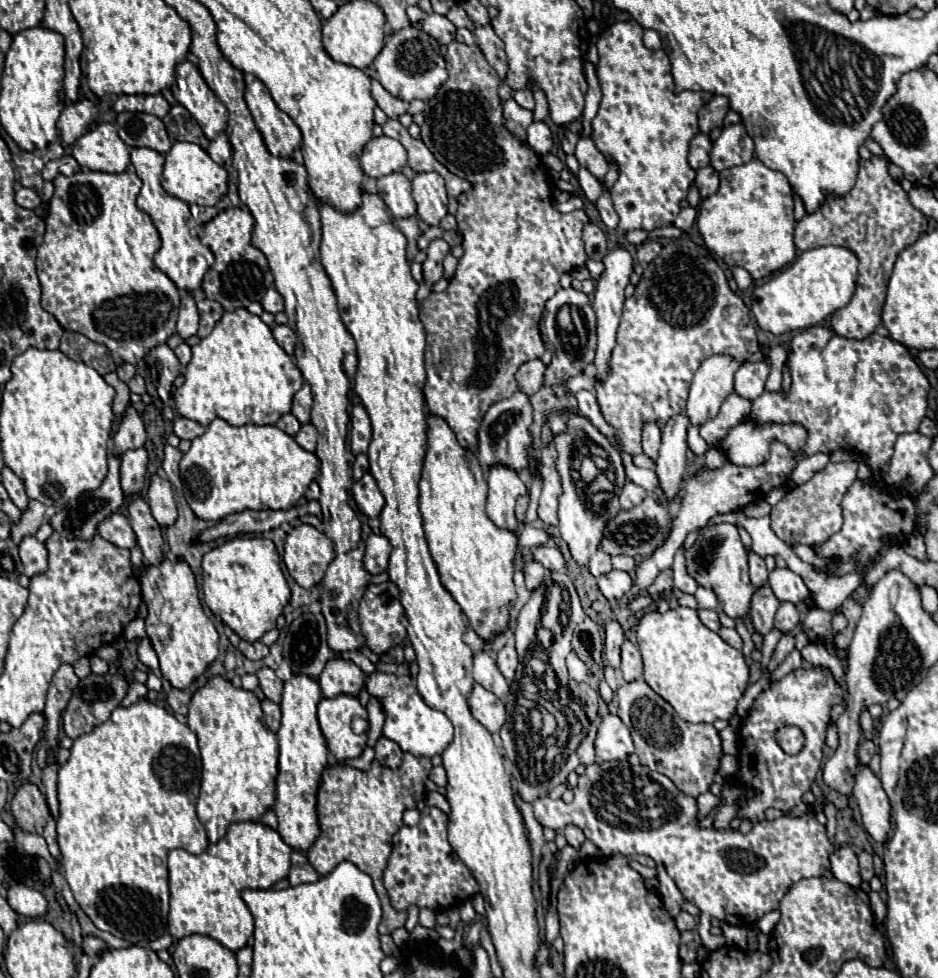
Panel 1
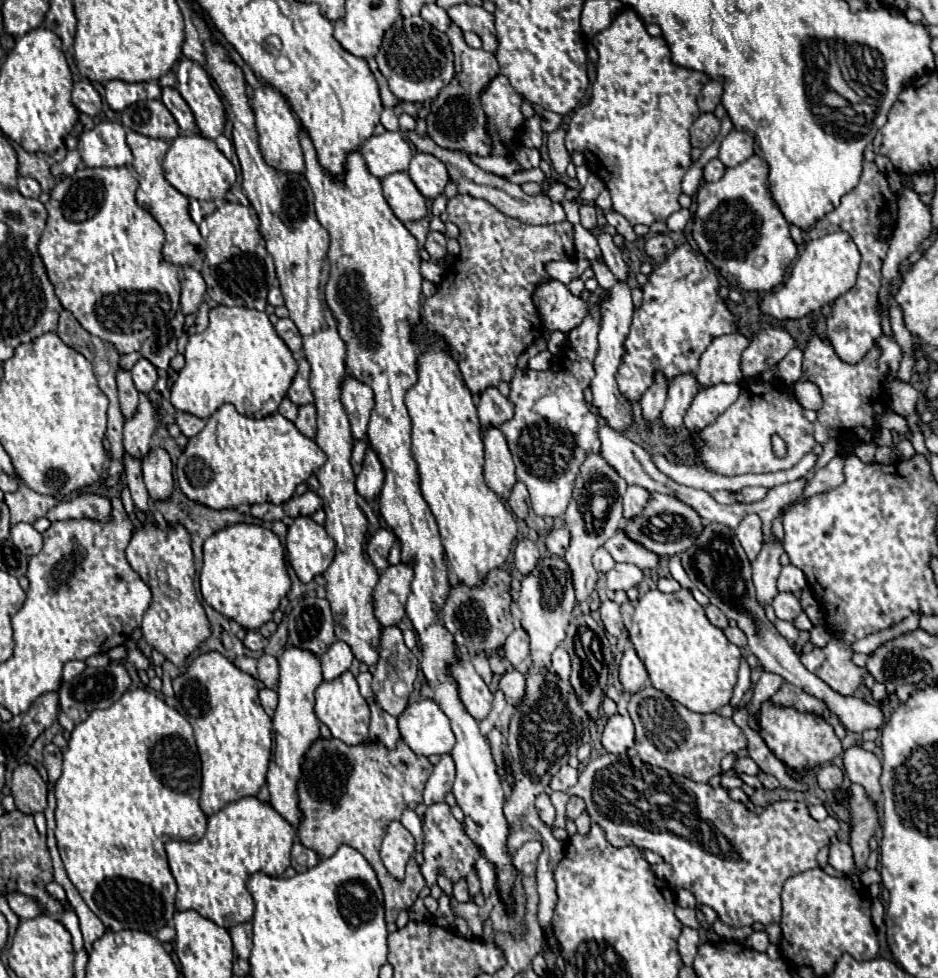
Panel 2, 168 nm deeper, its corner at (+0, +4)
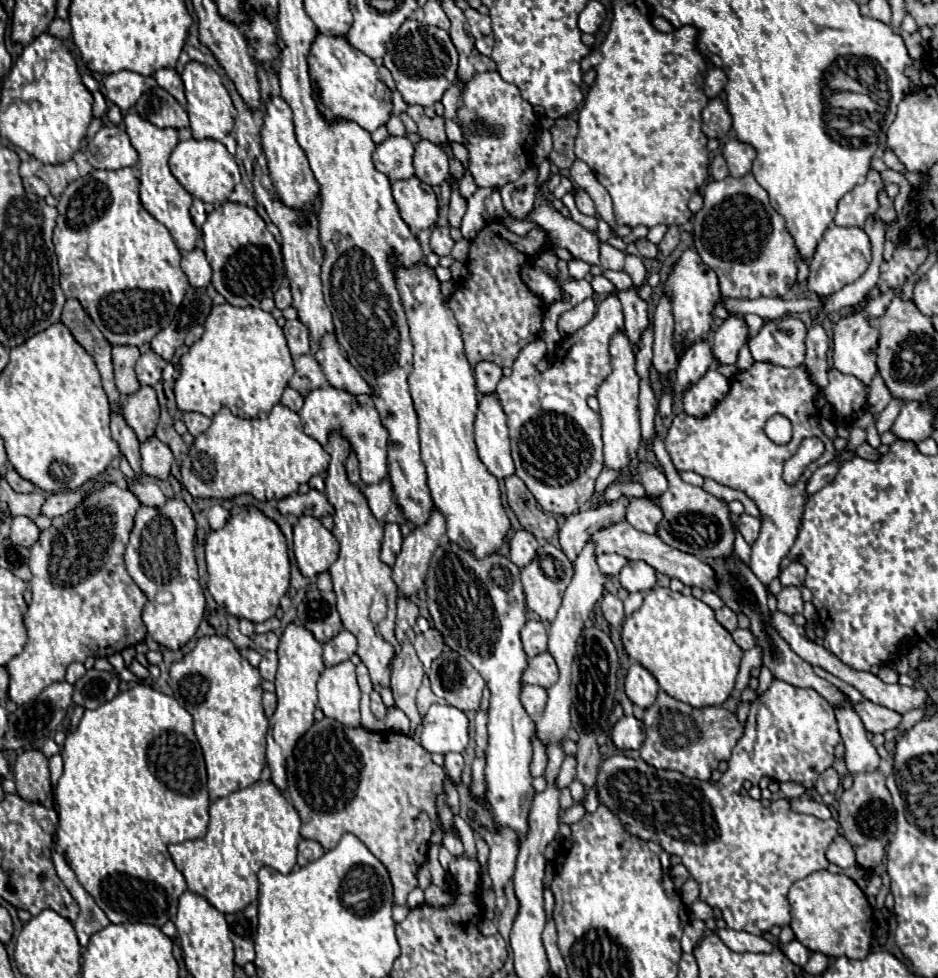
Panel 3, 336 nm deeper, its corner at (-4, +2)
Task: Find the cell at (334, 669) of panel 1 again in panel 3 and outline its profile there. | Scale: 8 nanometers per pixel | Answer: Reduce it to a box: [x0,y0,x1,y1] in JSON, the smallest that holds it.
[324,630,356,666]

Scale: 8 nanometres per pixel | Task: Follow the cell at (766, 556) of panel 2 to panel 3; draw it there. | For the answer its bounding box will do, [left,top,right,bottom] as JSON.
[664,362,836,586]

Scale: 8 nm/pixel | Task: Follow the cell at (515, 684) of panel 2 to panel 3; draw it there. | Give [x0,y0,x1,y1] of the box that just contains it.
[522,684,546,720]

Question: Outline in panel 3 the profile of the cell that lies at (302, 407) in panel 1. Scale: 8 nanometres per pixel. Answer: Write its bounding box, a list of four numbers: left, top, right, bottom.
[290,354,326,396]

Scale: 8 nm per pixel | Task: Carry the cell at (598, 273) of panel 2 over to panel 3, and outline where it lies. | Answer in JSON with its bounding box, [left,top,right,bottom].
[496,294,624,516]

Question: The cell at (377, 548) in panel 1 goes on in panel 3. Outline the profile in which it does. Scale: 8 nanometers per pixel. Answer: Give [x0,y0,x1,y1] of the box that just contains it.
[380,522,402,566]

